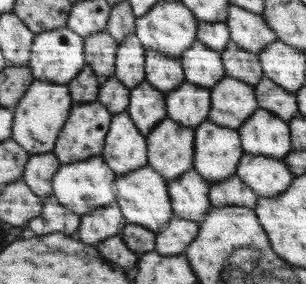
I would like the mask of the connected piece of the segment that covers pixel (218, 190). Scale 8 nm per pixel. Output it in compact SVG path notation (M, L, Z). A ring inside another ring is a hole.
M236 175L210 184L209 200L215 208L221 206L243 206L254 209L259 196Z

